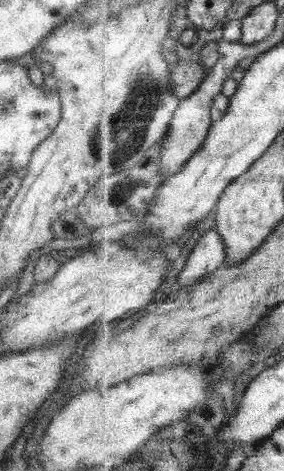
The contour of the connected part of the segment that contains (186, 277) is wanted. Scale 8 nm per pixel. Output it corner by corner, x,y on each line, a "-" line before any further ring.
215,228
202,235
192,249
177,283
180,288
202,283
206,275
222,269
226,263
227,248

